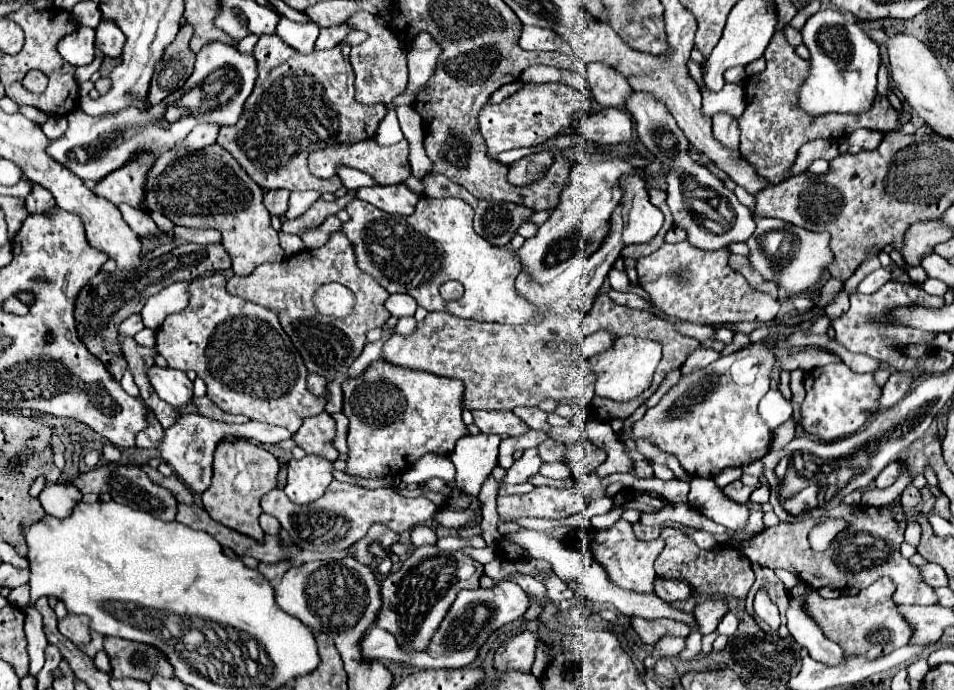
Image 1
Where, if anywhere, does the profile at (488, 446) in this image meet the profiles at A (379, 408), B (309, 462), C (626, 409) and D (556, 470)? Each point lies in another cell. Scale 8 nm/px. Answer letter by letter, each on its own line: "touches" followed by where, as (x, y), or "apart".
A: touches (456, 442)
B: apart
C: apart
D: apart

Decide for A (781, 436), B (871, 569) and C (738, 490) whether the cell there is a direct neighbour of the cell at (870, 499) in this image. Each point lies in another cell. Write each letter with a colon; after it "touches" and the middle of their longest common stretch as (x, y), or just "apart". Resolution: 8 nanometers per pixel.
A: apart
B: touches (871, 506)
C: apart

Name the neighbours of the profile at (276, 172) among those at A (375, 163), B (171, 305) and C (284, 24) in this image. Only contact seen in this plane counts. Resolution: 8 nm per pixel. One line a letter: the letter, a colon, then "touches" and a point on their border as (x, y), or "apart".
A: touches (322, 148)
B: apart
C: touches (294, 48)

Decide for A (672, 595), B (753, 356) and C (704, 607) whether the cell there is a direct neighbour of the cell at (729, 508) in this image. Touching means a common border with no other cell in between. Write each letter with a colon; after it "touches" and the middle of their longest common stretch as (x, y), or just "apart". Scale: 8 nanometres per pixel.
A: apart
B: touches (703, 476)
C: apart

